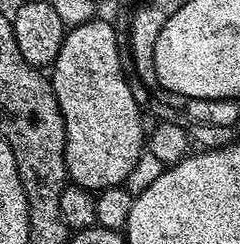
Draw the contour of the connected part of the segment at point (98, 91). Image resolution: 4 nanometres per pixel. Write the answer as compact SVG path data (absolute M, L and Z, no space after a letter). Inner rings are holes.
M99 21L67 30L61 52L49 70L49 81L65 120L68 179L92 192L123 186L133 164L145 152L143 114L130 84L123 79L125 58L119 55L119 38L109 23Z

